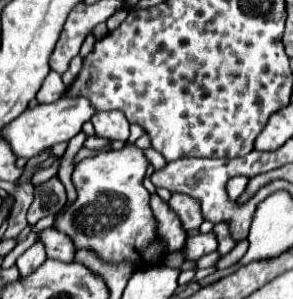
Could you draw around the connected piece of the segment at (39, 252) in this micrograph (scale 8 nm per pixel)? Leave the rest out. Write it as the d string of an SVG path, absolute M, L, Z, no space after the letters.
M37 241L33 247L29 247L19 259L17 259L17 267L19 267L19 273L21 275L27 275L27 273L33 273L43 261L47 259L47 253L45 253L45 245L41 241Z

